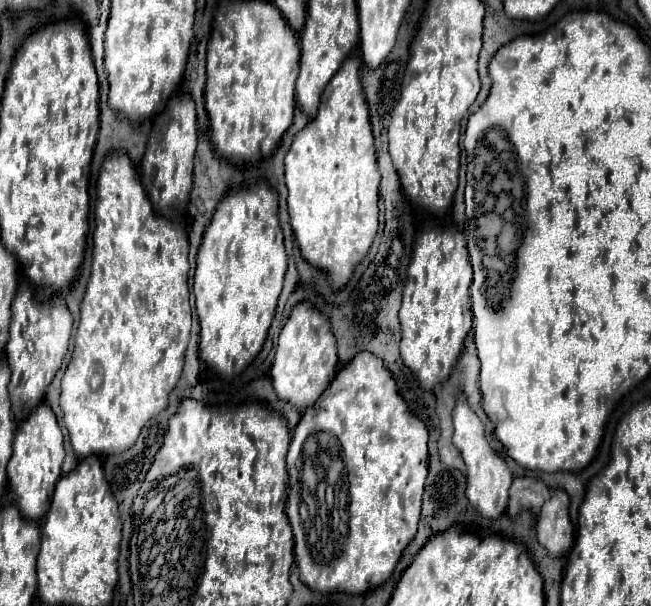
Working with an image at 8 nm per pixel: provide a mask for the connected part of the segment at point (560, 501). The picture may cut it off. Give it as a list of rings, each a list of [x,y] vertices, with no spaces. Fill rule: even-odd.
[[[553,488],[551,498],[543,504],[537,522],[537,540],[547,548],[549,556],[565,556],[571,550],[573,524],[565,490]]]

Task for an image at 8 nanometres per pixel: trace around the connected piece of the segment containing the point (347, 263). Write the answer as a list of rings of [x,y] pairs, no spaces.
[[[349,56],[339,68],[337,76],[323,92],[317,116],[295,134],[293,144],[285,156],[285,182],[289,190],[289,222],[295,232],[301,256],[319,268],[323,268],[335,288],[343,288],[353,268],[365,258],[371,242],[377,234],[377,194],[379,194],[379,170],[375,160],[373,134],[369,124],[369,110],[361,88],[361,60]]]

